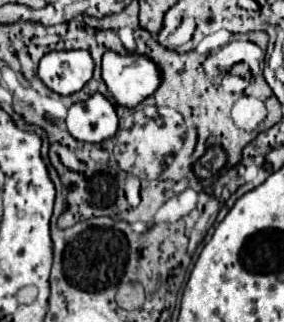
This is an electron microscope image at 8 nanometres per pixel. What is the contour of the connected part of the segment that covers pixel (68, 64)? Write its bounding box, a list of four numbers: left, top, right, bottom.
[39,50,95,94]

